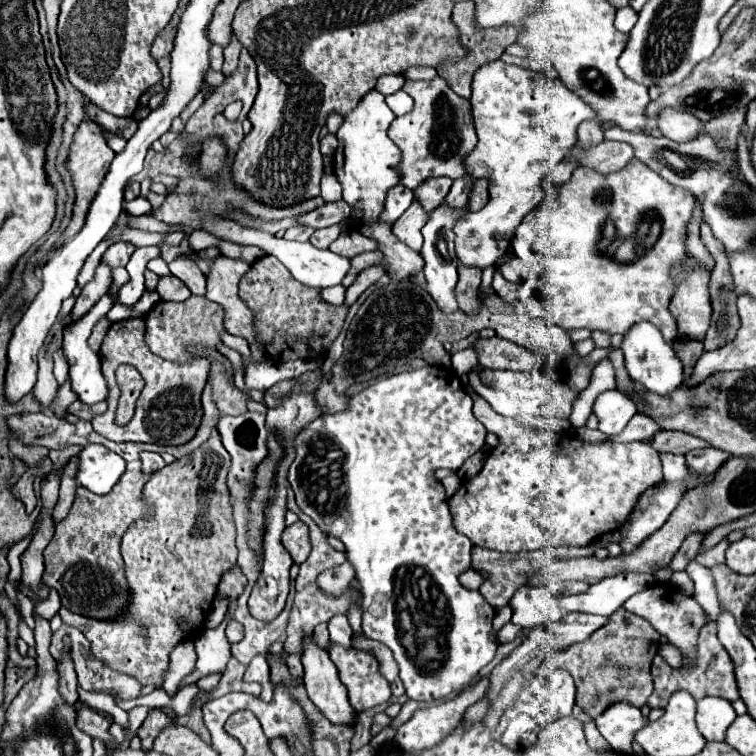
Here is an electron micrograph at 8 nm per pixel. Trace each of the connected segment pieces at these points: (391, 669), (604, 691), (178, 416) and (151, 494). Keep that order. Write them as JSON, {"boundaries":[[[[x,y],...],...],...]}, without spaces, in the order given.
{"boundaries":[[[[354,637],[354,639],[352,639],[352,645],[364,649],[364,651],[374,653],[376,659],[378,659],[378,663],[380,663],[380,673],[382,673],[382,675],[388,679],[388,683],[390,683],[392,695],[394,695],[394,697],[404,695],[404,685],[400,683],[398,667],[396,667],[393,653],[388,647],[384,647],[384,643],[376,643],[376,641],[370,641],[370,639],[366,639],[366,637],[360,637],[360,639]]],[[[618,609],[608,617],[608,623],[592,633],[586,641],[574,643],[550,655],[554,667],[566,669],[576,683],[576,705],[596,719],[608,703],[616,699],[632,699],[642,707],[652,693],[650,665],[660,647],[660,633],[638,615]]],[[[132,317],[124,321],[116,321],[110,325],[102,347],[100,347],[100,359],[102,359],[102,373],[108,379],[110,397],[108,403],[114,405],[114,385],[116,385],[116,369],[122,363],[128,363],[140,371],[146,385],[138,399],[136,415],[126,425],[120,427],[114,423],[114,407],[108,407],[104,415],[98,415],[92,419],[92,427],[96,433],[100,433],[106,439],[112,441],[134,441],[134,443],[158,443],[158,445],[184,445],[194,439],[200,423],[202,423],[202,391],[208,383],[210,365],[206,359],[196,359],[190,363],[172,363],[166,361],[154,353],[150,353],[146,341],[144,341],[144,319]]],[[[214,431],[214,433],[212,433],[212,439],[210,439],[208,443],[204,443],[204,447],[200,447],[200,451],[194,451],[192,455],[182,457],[182,459],[178,459],[178,461],[162,467],[160,471],[156,471],[156,473],[150,477],[150,481],[148,481],[146,487],[144,487],[144,499],[146,499],[148,505],[154,505],[154,517],[148,519],[148,521],[136,521],[136,523],[126,531],[126,535],[124,535],[124,539],[122,539],[122,557],[124,557],[124,563],[126,563],[126,579],[128,579],[130,589],[132,589],[132,603],[128,605],[124,619],[118,619],[118,621],[112,621],[112,623],[104,623],[104,621],[84,619],[84,617],[80,617],[80,615],[62,615],[62,609],[60,609],[62,621],[64,621],[66,625],[70,625],[70,627],[80,629],[80,631],[86,635],[86,639],[92,643],[94,655],[96,655],[102,663],[108,663],[108,667],[112,667],[114,671],[124,671],[126,675],[132,675],[132,677],[140,679],[140,683],[144,683],[144,685],[160,685],[160,683],[162,683],[162,673],[164,673],[166,667],[168,667],[168,655],[170,655],[170,651],[172,651],[180,641],[192,639],[192,637],[188,637],[184,631],[180,631],[176,619],[182,617],[182,619],[190,625],[192,631],[200,631],[200,625],[202,625],[202,621],[206,619],[206,615],[208,615],[208,611],[210,611],[210,607],[212,607],[212,601],[214,601],[214,595],[216,595],[216,587],[218,587],[222,575],[236,565],[236,557],[238,557],[238,549],[236,549],[236,543],[234,543],[234,539],[236,539],[236,527],[234,527],[234,521],[232,521],[232,505],[230,505],[230,493],[228,493],[228,485],[226,485],[228,469],[230,469],[230,455],[228,455],[226,449],[222,449],[220,435]]]]}

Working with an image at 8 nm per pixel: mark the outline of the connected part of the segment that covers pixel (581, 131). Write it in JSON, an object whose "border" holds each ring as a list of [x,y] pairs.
{"border":[[[590,119],[590,121],[584,121],[580,123],[578,127],[578,136],[576,129],[576,147],[590,147],[590,145],[596,145],[600,143],[600,139],[604,139],[604,129],[602,129],[602,121],[598,119]]]}

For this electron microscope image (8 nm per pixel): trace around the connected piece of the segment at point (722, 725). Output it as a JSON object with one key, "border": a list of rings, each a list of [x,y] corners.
{"border":[[[704,697],[698,701],[696,723],[706,741],[724,741],[726,729],[736,719],[736,711],[726,699]]]}

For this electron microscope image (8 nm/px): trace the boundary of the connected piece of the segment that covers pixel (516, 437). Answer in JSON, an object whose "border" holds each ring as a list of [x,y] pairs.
{"border":[[[474,395],[474,415],[488,433],[498,437],[498,445],[490,451],[482,471],[450,499],[450,511],[456,531],[472,539],[476,547],[494,549],[500,553],[522,553],[550,547],[582,547],[596,541],[600,535],[620,529],[640,495],[662,483],[660,455],[644,441],[634,443],[588,443],[576,435],[560,435],[550,429],[524,427],[516,419],[498,415],[486,399]]]}

